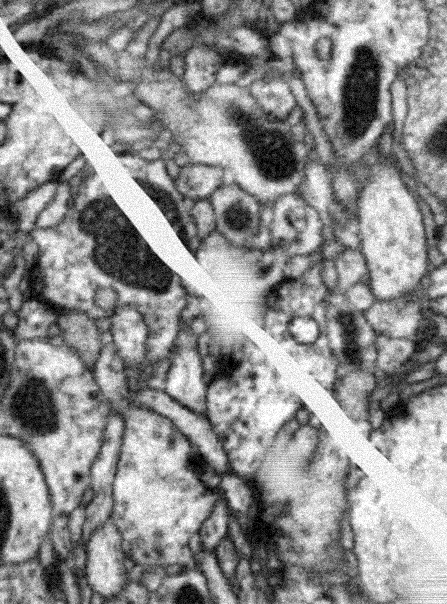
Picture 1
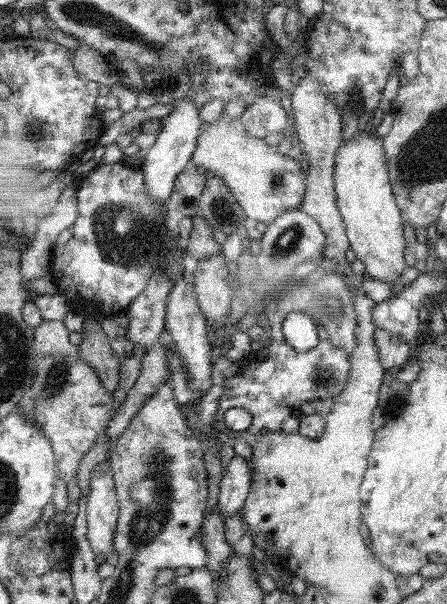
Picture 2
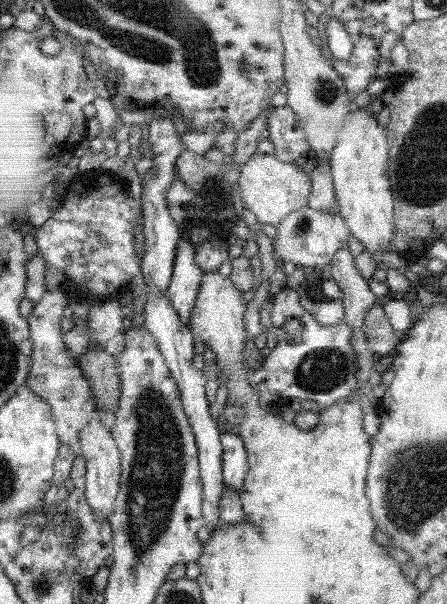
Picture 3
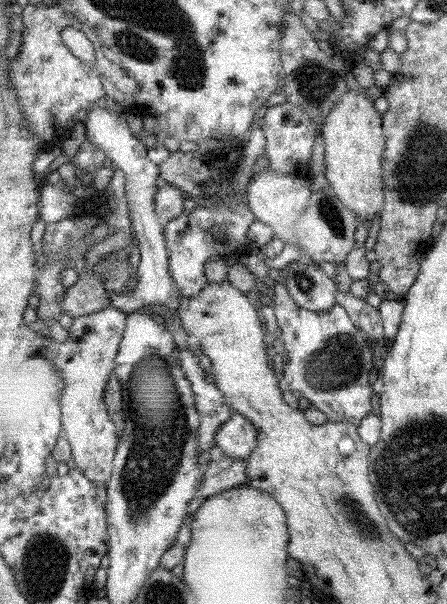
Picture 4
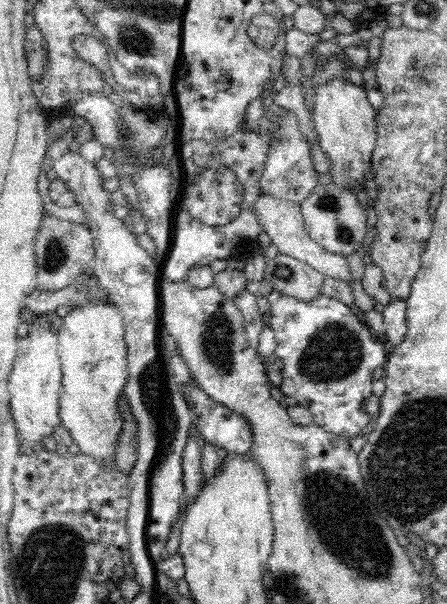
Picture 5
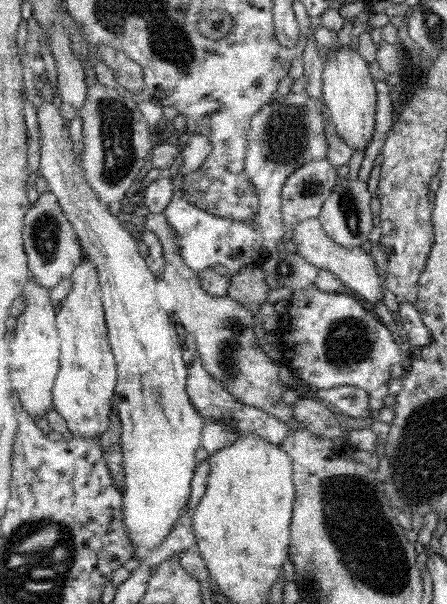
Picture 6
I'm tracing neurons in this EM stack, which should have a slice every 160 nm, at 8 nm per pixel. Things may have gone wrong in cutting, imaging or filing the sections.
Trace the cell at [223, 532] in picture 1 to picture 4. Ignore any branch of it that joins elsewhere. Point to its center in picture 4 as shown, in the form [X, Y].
[237, 440]

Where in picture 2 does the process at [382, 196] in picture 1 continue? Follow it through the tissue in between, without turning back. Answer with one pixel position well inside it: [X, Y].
[375, 227]

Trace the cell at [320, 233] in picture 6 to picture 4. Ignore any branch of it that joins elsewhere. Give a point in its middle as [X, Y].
[278, 199]

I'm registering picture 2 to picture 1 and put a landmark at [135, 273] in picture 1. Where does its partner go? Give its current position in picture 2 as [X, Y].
[147, 265]

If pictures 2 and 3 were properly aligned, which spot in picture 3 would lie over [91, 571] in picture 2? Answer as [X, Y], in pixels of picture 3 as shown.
[97, 571]

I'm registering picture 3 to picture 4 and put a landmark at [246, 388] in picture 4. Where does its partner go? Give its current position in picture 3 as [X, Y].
[238, 388]

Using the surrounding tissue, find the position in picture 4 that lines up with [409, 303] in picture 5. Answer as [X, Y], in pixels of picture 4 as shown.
[406, 305]

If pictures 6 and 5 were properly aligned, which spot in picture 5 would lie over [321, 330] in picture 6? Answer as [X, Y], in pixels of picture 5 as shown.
[313, 329]

